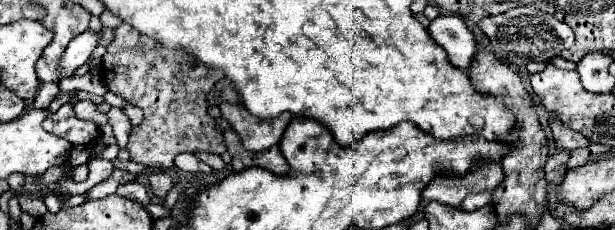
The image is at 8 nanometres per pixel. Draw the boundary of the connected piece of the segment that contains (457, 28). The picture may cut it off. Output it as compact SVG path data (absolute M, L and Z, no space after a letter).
M437 16L429 26L429 34L441 48L445 48L453 66L463 72L469 70L477 52L477 42L459 16Z

